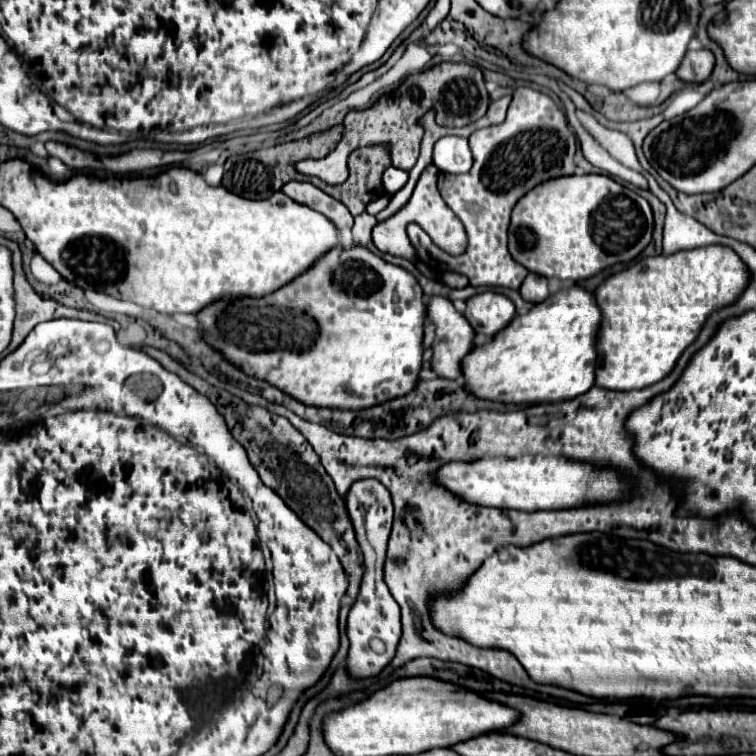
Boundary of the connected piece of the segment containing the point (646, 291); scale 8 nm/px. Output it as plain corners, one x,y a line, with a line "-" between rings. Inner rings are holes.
721,245
643,257
635,265
607,277
593,291
601,311
601,329
597,333
601,359
595,369
595,385
629,391
661,381
699,335
707,315
733,303
747,283
749,273
743,269
739,255

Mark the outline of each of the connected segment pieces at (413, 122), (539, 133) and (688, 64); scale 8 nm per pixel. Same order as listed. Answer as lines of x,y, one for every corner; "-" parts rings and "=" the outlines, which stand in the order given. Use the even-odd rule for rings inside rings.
439,63
427,71
409,75
391,95
383,95
377,103
363,111
349,111
345,115
343,139
333,153
327,157
337,169
345,167
347,155
365,145
385,145
389,147
389,157
393,167
409,171
419,157
419,143
423,137
423,127
419,119
433,109
437,123
445,127
463,127
485,115
489,107
489,95
481,69
471,63
=
517,87
507,109
507,119
501,125
473,131
469,145
475,159
471,171
465,175
439,175
439,193
443,201
451,207
453,213
457,213
457,217
465,225
469,237
467,251
459,257
441,251
415,223
407,227
409,241
415,247
417,257
441,273
463,273
475,287
489,285
519,289
529,271
523,265
515,263
507,251
507,227
511,209
527,191
531,191
545,179
573,173
575,137
567,127
565,115
557,109
549,95
529,87
=
707,49
689,51
685,55
685,59
681,61
679,69
675,71
675,75
687,83
703,83
705,79
709,79
713,65
715,65
715,59
713,59
711,51
707,51

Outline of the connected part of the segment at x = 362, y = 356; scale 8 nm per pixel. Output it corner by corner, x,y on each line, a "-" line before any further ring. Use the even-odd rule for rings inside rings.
353,245
349,249
333,247
325,255
321,255
305,273
301,273
299,277
295,277
293,281
289,281
281,289
277,289
277,291
273,291
265,297
259,297
259,299
253,299
253,297
237,297
237,299
223,297
223,299
217,299
217,301
209,303
201,311
197,311
195,317
197,317
197,321
203,329
205,343
211,345
213,349
217,349
225,357
225,361
233,363
237,369
241,369
249,377
263,379
269,385
287,393
289,397
293,395
293,399
297,399
305,405
357,411
357,409
373,407
381,401
389,401
393,397
401,397
403,393
409,393
409,389
413,389
413,385
417,385
417,379
419,379
421,355
423,355
423,345
421,345
421,341
423,341
423,319
425,319
425,303
423,303
421,287
417,285
415,277
409,277
409,273
405,273
405,269
397,269
395,265
385,263
381,257
377,257
375,253
371,253
363,245

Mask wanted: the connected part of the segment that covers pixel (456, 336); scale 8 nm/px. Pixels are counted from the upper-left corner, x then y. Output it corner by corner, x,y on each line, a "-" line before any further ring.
431,297
427,301
427,317
435,323
435,341
431,345
433,349
431,369
437,373
437,377
443,377
443,379
461,377
461,359
471,351
473,337
475,337
471,325
467,325
465,317
445,297

